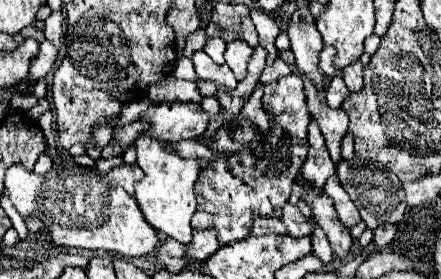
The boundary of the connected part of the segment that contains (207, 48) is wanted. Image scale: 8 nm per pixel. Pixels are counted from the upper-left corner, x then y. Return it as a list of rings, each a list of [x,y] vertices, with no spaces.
[[[214,36],[214,38],[208,38],[208,40],[206,40],[206,44],[204,44],[202,50],[204,50],[218,66],[222,66],[222,64],[224,64],[224,48],[226,48],[226,42],[224,42],[222,38]]]

